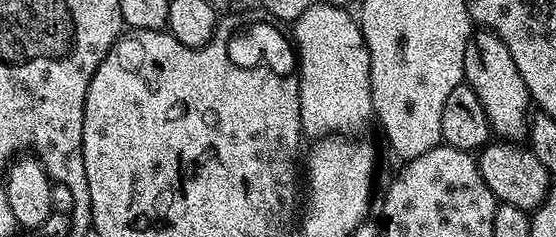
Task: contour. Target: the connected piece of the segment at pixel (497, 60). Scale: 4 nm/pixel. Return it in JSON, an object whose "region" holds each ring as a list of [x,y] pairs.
{"region":[[[484,29],[474,30],[472,37],[467,41],[467,53],[463,53],[463,82],[483,101],[483,109],[487,109],[489,126],[494,136],[505,141],[521,141],[529,134],[531,118],[531,100],[529,90],[519,77],[519,68],[507,50],[507,45],[499,41],[493,31]]]}

